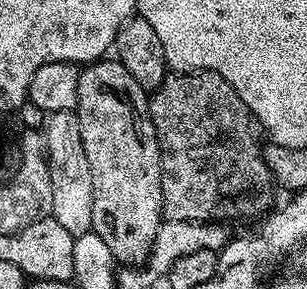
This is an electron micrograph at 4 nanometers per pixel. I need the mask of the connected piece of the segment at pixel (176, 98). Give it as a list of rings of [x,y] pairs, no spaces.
[[[214,72],[166,75],[164,82],[152,89],[149,96],[149,117],[153,119],[161,151],[163,212],[168,219],[179,222],[249,220],[252,216],[264,217],[274,207],[275,177],[265,160],[262,126],[243,98],[235,94],[227,78]]]

